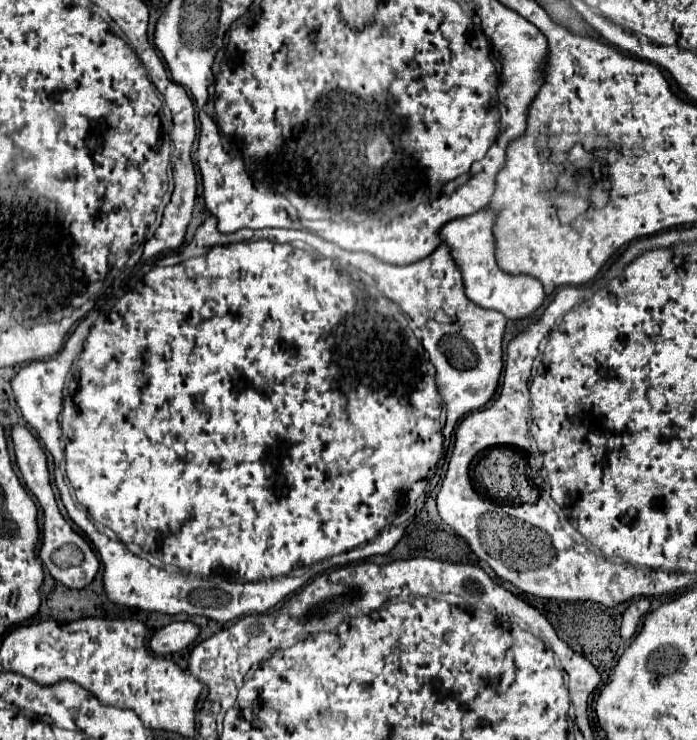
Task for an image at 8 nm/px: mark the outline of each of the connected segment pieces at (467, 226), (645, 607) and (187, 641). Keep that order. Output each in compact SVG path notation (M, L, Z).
M481 209L479 213L445 223L441 229L441 237L451 247L453 257L463 273L467 297L479 307L503 313L507 319L523 319L533 315L535 309L543 303L545 291L541 283L537 283L537 279L533 279L531 275L503 275L505 271L501 271L495 259L497 251L497 241L493 235L495 221L497 221L495 209Z
M645 597L635 599L635 601L627 607L627 611L623 613L623 623L621 623L621 637L623 637L623 639L631 639L631 637L635 635L637 625L639 625L641 617L649 611L649 607L651 607L651 603L649 603L649 599L645 599Z
M175 621L167 627L155 631L149 641L149 647L155 655L167 655L185 649L199 637L199 627L191 621Z

